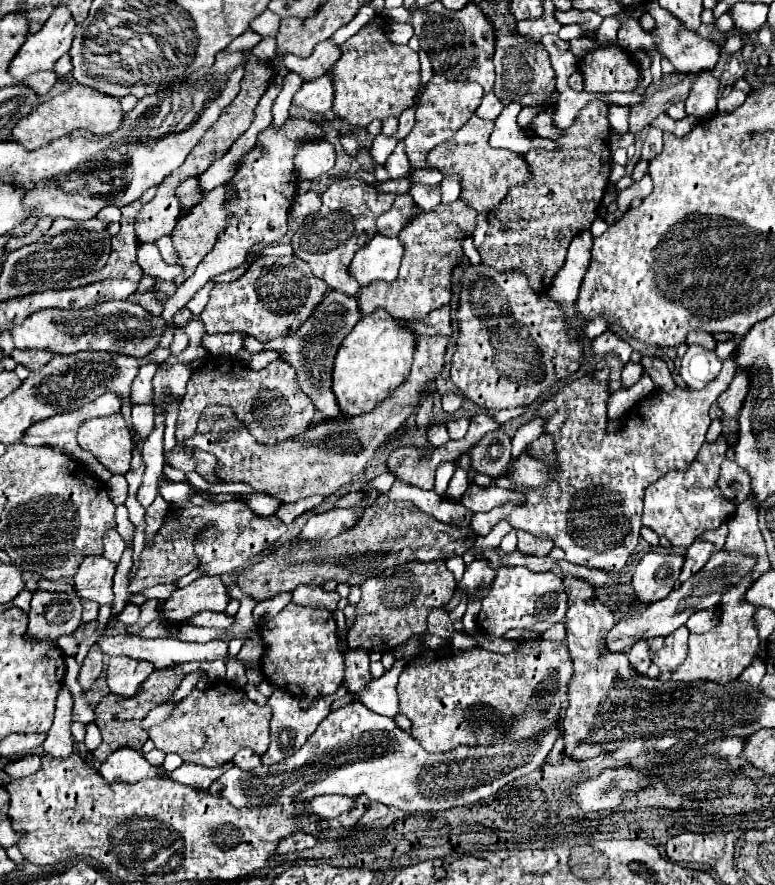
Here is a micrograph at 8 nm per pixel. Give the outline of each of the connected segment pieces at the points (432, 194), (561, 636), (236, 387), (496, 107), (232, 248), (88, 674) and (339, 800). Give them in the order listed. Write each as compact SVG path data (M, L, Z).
M415 184L415 186L411 186L409 192L413 194L413 200L415 200L415 204L421 210L433 210L441 202L439 184L437 186L421 186L421 184Z
M557 622L555 626L551 626L549 630L545 630L541 634L543 640L555 640L555 642L563 642L565 640L565 624L563 622Z
M215 356L203 362L203 366L197 368L187 382L187 394L181 400L179 418L175 426L177 428L175 438L179 444L183 444L195 434L197 416L205 410L205 406L213 406L213 404L231 406L235 416L239 416L239 420L253 432L251 436L259 444L273 446L277 442L285 442L287 438L293 438L287 434L303 432L303 426L293 424L293 420L301 418L301 414L307 410L311 400L299 390L295 380L295 370L285 360L275 360L267 368L255 372L245 366L235 366L233 358Z
M487 92L475 114L485 120L495 120L501 114L501 110L503 110L503 102L499 102L499 98L493 92Z
M289 118L281 128L275 128L271 124L257 136L261 148L251 152L241 164L239 172L231 178L235 190L229 202L231 226L219 236L217 266L205 266L205 282L211 280L213 276L219 276L227 270L241 266L253 246L275 244L285 236L289 218L287 212L291 208L297 190L297 176L293 172L295 140L307 140L315 136L323 136L321 128L315 126L311 120L303 118Z
M91 650L77 676L77 682L83 688L83 692L87 692L93 686L93 682L99 678L101 670L103 670L103 654L101 654L101 650Z
M315 796L303 802L311 814L321 818L337 818L341 812L353 808L353 800L349 796Z

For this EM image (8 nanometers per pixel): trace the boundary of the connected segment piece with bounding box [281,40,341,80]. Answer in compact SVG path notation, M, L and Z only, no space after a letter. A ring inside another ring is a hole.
M325 40L319 46L315 46L315 50L309 58L297 58L293 54L289 54L289 56L285 54L281 60L285 62L285 66L291 72L299 74L303 80L315 80L315 78L323 76L331 68L331 64L337 62L339 56L341 56L339 46Z

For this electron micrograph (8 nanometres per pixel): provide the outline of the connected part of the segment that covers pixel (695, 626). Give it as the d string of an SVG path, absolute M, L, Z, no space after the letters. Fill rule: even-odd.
M717 608L697 610L687 620L689 632L709 632L711 628L717 628L717 626L719 626L719 610Z

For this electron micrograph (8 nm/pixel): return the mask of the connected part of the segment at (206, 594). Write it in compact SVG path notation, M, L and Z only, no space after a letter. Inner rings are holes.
M201 576L189 586L175 588L173 594L163 604L163 618L169 624L181 624L185 618L201 610L225 612L229 604L227 590L219 576Z

